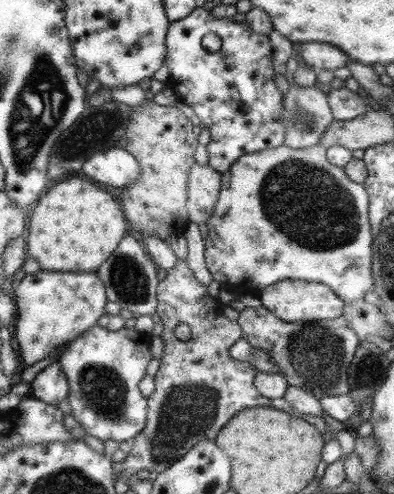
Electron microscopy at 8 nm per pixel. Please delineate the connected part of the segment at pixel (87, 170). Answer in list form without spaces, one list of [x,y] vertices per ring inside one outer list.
[[[118,145],[97,152],[82,163],[81,171],[93,181],[106,183],[111,187],[123,187],[134,183],[141,176],[138,162],[133,154],[121,149]]]

